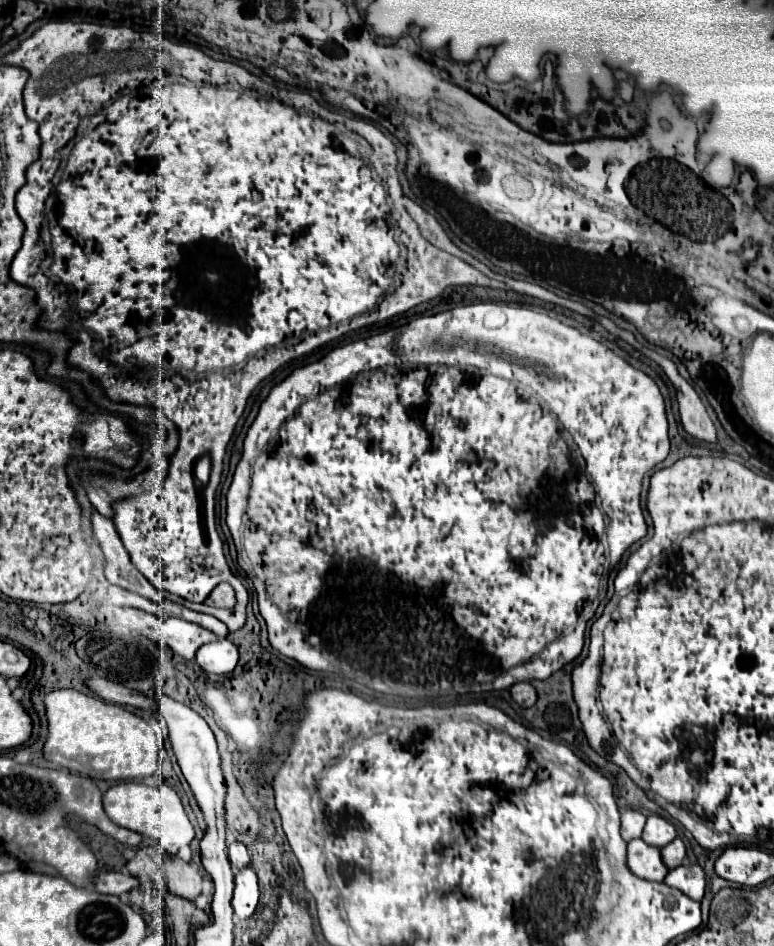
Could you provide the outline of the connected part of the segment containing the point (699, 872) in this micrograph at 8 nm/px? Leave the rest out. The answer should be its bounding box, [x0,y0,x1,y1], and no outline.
[664,865,706,901]

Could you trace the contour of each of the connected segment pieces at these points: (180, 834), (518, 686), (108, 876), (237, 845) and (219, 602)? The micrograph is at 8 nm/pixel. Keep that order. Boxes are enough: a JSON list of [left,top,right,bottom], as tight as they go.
[[104,781,194,855],[510,681,538,707],[94,871,138,895],[228,835,250,869],[206,583,236,607]]

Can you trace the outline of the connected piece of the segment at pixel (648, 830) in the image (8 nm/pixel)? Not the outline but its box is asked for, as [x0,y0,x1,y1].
[642,815,676,847]

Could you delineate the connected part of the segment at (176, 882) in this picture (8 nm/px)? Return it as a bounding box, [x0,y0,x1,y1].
[162,857,202,901]

